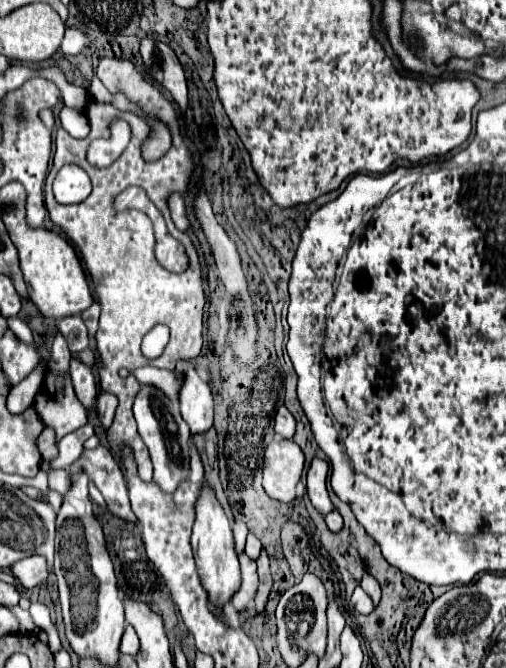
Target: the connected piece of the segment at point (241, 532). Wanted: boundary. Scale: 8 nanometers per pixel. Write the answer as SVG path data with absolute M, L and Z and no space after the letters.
M235 521L235 523L233 523L233 535L235 535L237 553L243 553L243 549L245 549L245 539L247 539L247 525L241 523L241 521Z

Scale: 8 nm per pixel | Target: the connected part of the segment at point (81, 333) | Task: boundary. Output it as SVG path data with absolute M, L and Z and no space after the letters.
M79 315L61 319L61 321L57 323L57 329L59 329L59 333L65 337L65 341L67 341L67 345L69 345L69 351L71 351L71 353L83 351L83 349L89 345L87 327L85 327L85 323L81 321L81 317L79 317Z

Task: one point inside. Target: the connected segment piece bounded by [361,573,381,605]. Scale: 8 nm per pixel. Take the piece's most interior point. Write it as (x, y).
(370, 586)

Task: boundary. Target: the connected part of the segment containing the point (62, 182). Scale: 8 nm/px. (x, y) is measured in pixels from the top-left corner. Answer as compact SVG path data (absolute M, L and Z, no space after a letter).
M63 165L53 181L53 195L63 203L79 203L91 193L91 181L77 165Z

